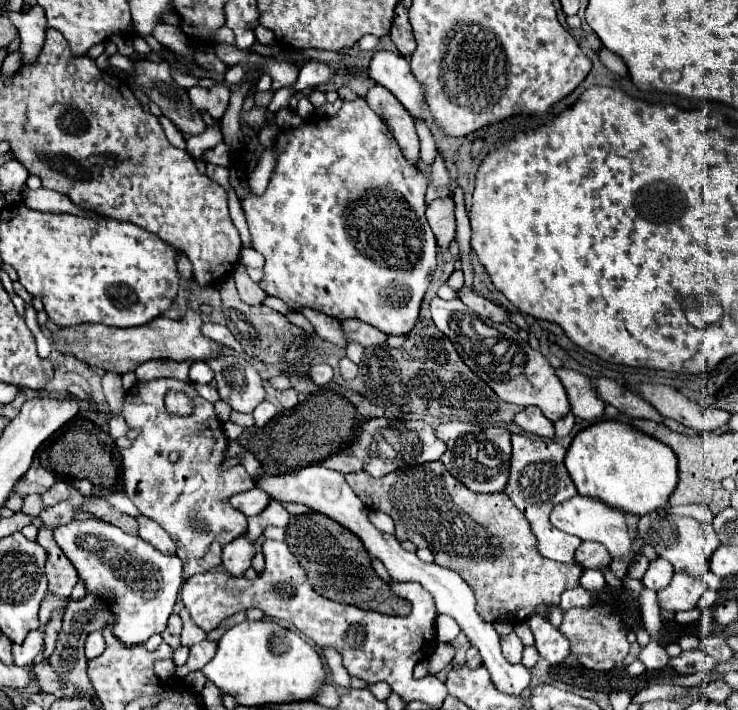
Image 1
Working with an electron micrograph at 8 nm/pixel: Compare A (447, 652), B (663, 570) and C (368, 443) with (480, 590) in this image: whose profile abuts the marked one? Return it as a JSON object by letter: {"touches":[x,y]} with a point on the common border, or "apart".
{"A":"apart","B":"apart","C":{"touches":[399,468]}}

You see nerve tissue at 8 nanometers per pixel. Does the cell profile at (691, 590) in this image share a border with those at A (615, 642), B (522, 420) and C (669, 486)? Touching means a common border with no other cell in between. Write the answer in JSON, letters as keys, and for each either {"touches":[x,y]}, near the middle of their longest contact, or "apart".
{"A":"apart","B":"apart","C":"apart"}

